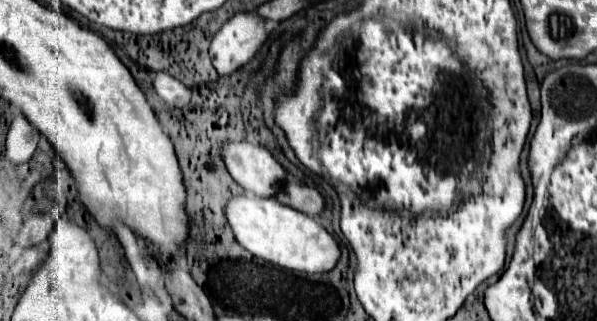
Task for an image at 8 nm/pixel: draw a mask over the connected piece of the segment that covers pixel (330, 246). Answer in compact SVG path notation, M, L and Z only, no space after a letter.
M243 193L229 199L229 203L223 207L223 215L241 247L283 269L325 273L331 271L339 259L339 245L313 217L287 207L273 197L253 197Z

